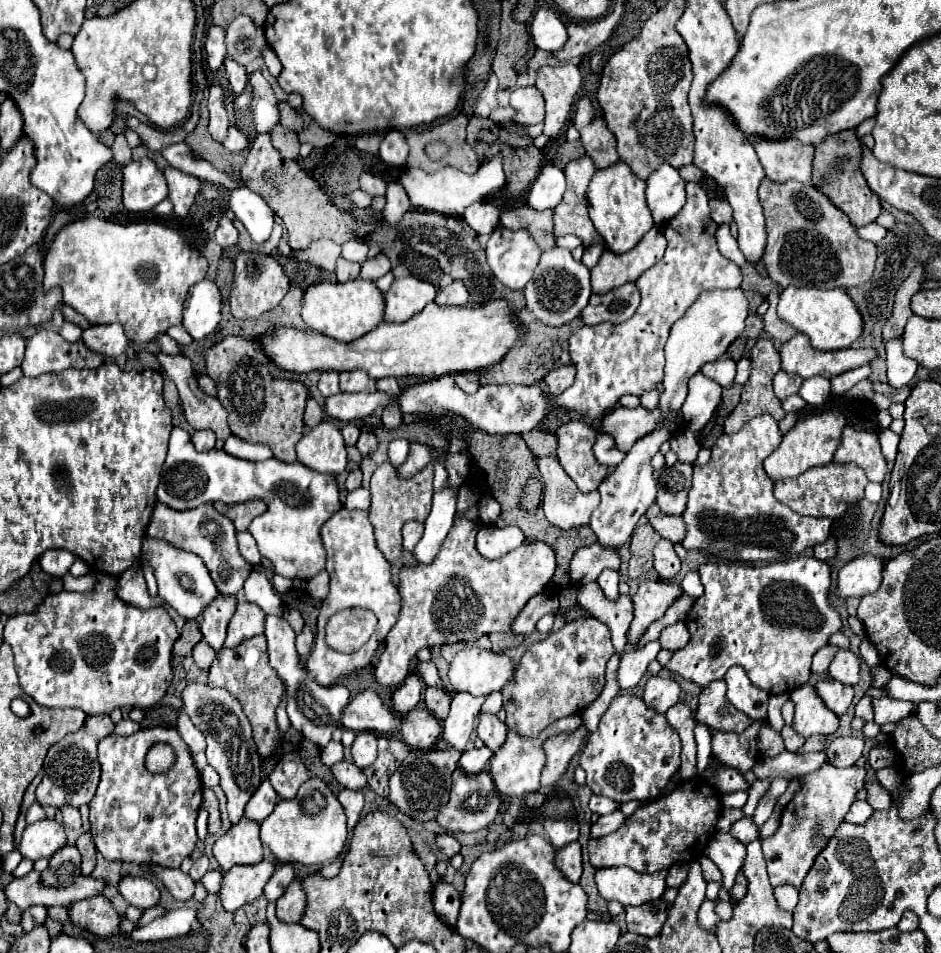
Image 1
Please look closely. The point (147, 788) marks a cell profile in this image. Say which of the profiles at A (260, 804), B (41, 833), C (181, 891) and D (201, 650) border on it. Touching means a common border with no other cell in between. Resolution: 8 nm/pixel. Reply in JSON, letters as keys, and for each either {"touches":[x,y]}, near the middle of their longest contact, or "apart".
{"A":"apart","B":"apart","C":{"touches":[162,866]},"D":"apart"}

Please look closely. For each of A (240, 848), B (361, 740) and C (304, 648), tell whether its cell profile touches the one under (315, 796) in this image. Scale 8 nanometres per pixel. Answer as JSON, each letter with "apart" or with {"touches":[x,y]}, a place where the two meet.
{"A":{"touches":[259,835]},"B":"apart","C":"apart"}

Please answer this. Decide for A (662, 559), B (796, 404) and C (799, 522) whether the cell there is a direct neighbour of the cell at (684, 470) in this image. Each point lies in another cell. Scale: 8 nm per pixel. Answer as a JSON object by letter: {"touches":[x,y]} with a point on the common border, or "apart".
{"A":"apart","B":"apart","C":{"touches":[688,491]}}

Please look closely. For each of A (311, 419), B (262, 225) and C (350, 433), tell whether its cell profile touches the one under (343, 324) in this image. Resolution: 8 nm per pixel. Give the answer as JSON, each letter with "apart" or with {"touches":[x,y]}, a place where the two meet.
{"A":"apart","B":"apart","C":"apart"}

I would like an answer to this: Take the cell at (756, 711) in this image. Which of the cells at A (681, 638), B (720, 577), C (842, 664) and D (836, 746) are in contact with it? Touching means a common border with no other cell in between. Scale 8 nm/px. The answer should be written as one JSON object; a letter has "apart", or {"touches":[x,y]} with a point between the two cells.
{"A":"apart","B":{"touches":[748,677]},"C":"apart","D":"apart"}

